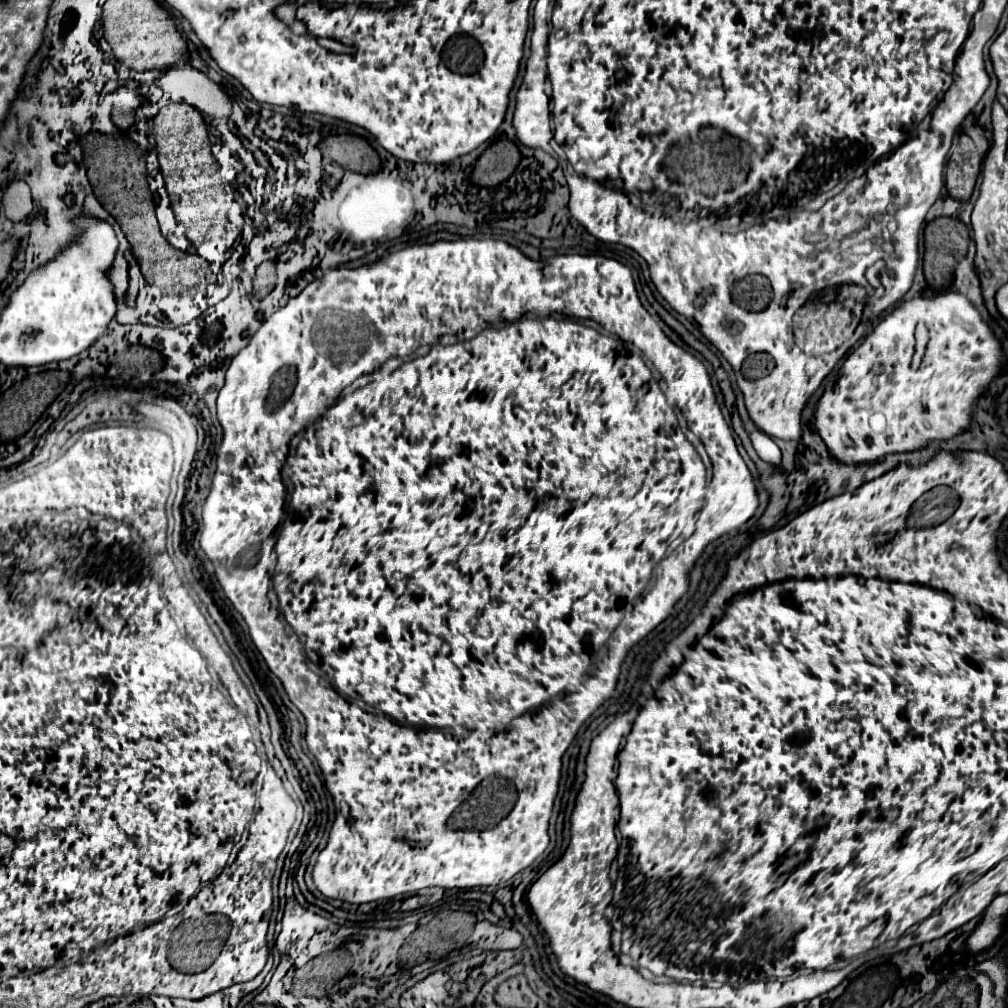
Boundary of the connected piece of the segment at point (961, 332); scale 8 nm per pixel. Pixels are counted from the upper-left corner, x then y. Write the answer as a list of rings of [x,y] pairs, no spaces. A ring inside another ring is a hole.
[[[953,290],[935,294],[935,298],[915,298],[893,310],[885,320],[869,334],[859,348],[855,348],[845,364],[841,366],[841,376],[837,386],[823,394],[815,412],[815,426],[829,452],[847,464],[875,462],[889,452],[907,452],[923,448],[929,440],[947,440],[969,426],[971,408],[981,394],[981,390],[995,378],[999,366],[1003,364],[1003,354],[999,354],[999,342],[983,322],[977,308]],[[917,322],[925,322],[929,328],[929,344],[921,366],[913,372],[911,356],[915,350],[913,330]],[[879,366],[881,372],[873,372]]]

